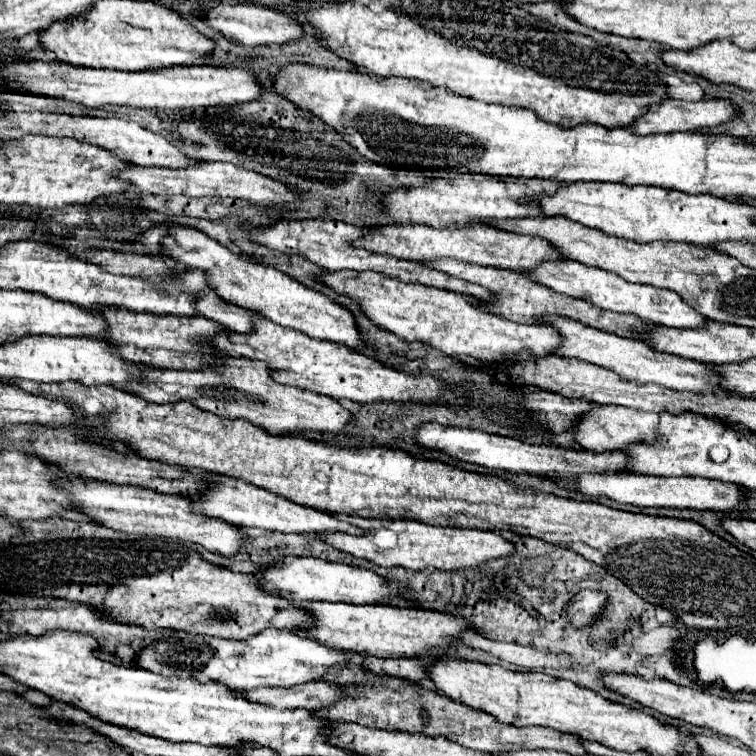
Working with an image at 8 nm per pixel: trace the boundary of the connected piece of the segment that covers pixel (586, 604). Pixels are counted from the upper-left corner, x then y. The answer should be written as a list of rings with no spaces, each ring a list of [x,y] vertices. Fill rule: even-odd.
[[[594,590],[578,592],[568,606],[568,616],[572,620],[572,626],[582,628],[588,626],[592,620],[600,618],[604,602],[606,602],[606,594],[602,592],[594,592]]]

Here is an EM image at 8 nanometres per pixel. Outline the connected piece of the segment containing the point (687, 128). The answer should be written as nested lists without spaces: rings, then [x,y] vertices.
[[[666,100],[658,102],[658,106],[650,106],[646,114],[638,116],[628,130],[640,136],[648,134],[660,134],[660,132],[696,132],[706,126],[718,126],[722,122],[738,118],[740,112],[728,102],[728,100],[700,100],[700,102],[688,102],[688,100]]]

